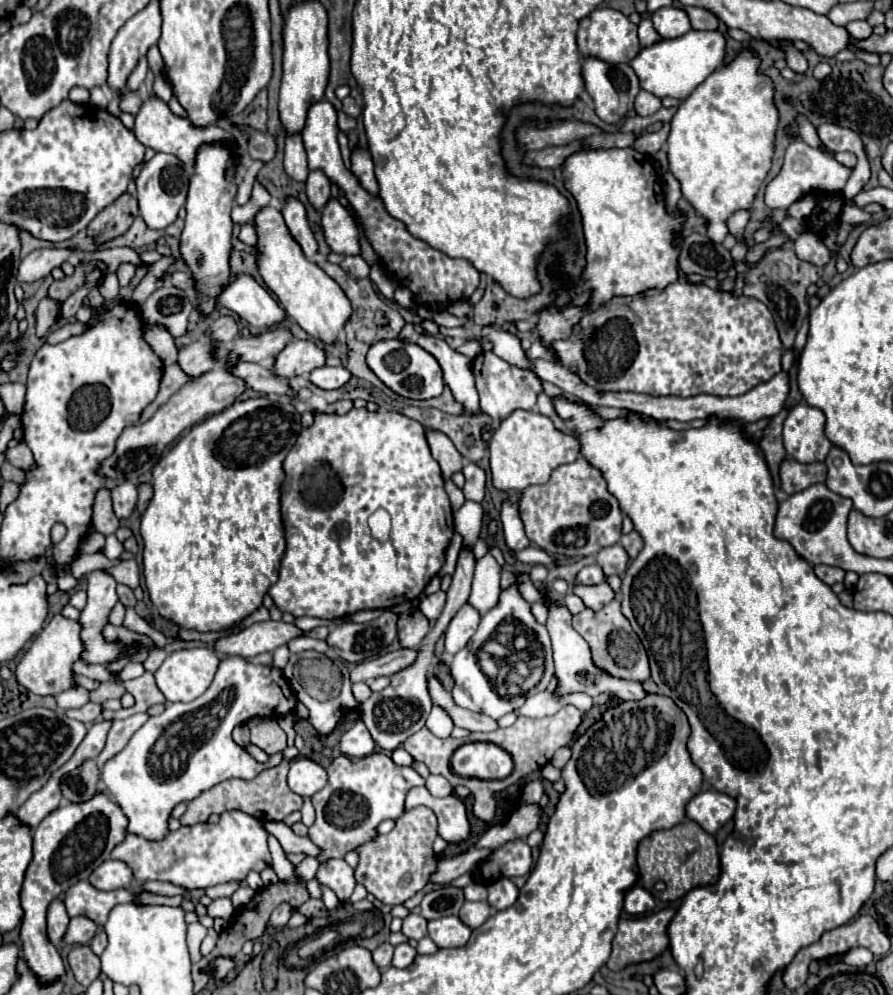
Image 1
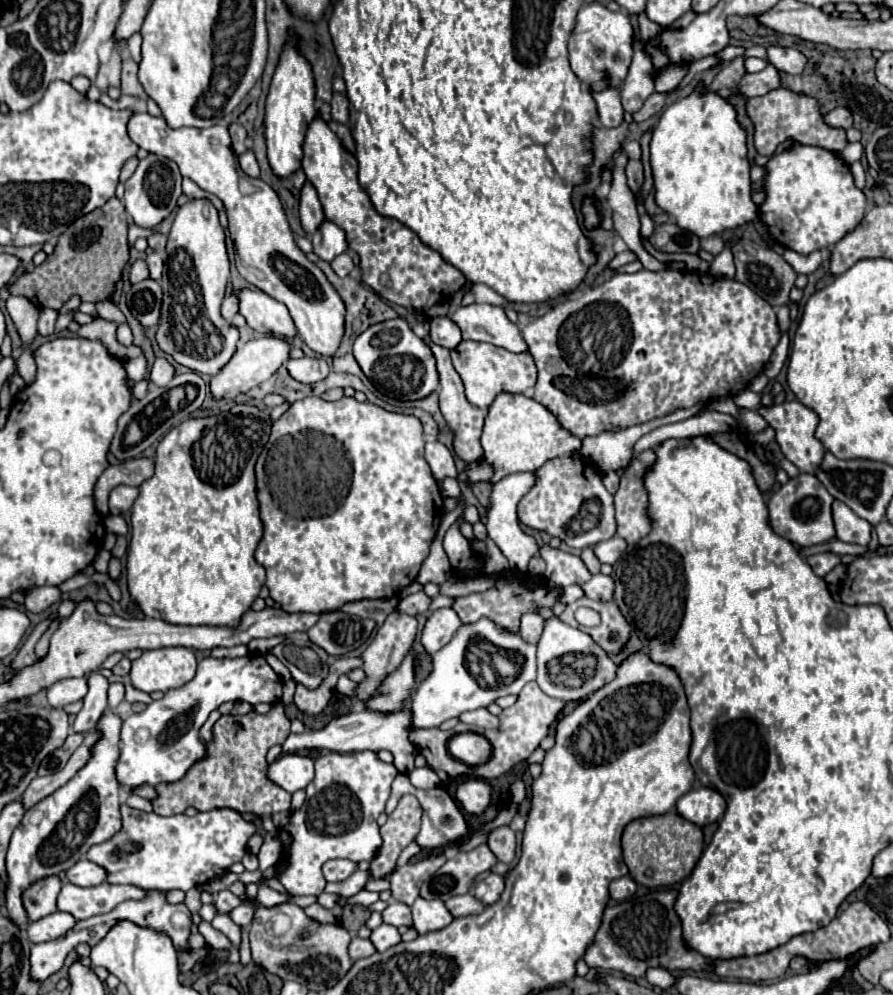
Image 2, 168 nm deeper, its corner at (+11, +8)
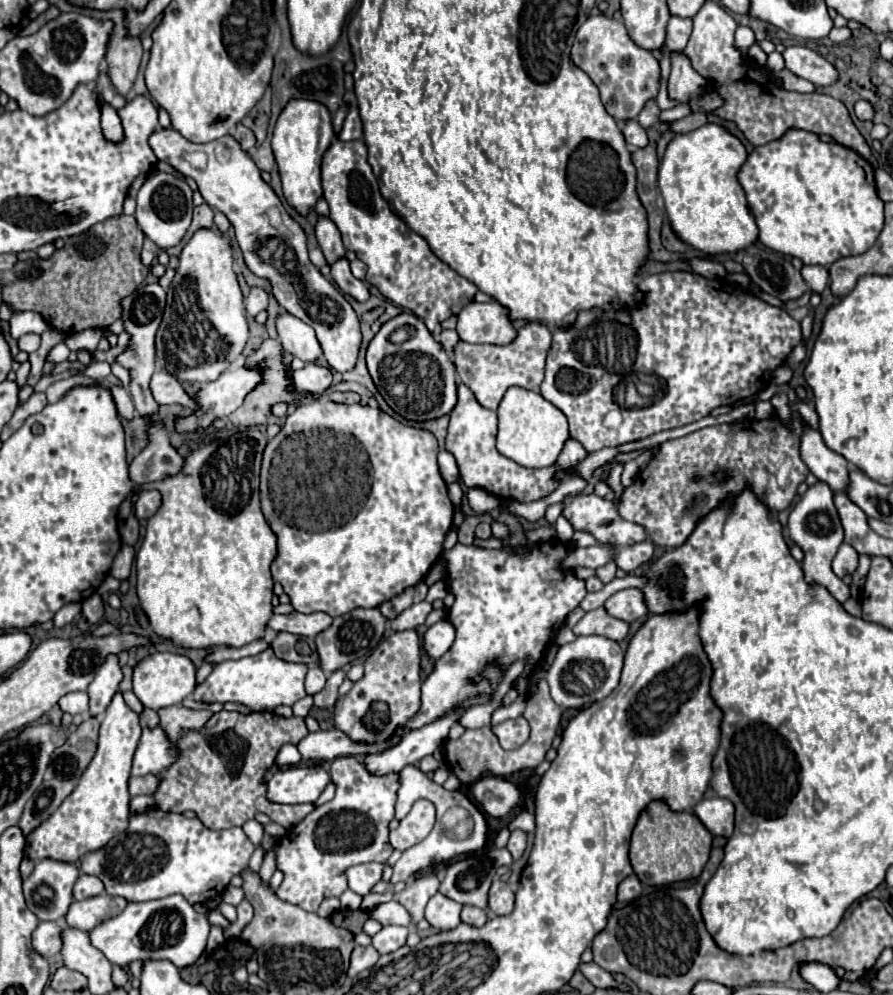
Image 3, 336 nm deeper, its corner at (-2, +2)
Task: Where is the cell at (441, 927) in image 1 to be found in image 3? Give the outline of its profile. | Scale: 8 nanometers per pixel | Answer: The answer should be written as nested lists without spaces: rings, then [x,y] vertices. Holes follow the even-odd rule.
[[[436,893],[426,905],[426,921],[438,931],[450,931],[458,927],[458,923],[462,923],[460,911],[462,911],[460,903]]]

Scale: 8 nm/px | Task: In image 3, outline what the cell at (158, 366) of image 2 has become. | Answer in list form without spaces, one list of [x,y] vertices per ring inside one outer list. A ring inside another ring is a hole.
[[[164,371],[156,373],[150,381],[150,389],[154,399],[160,405],[166,403],[178,403],[178,405],[190,405],[192,399],[188,397],[188,393],[184,391],[184,387],[180,385],[178,379],[174,379],[174,375],[166,375]]]

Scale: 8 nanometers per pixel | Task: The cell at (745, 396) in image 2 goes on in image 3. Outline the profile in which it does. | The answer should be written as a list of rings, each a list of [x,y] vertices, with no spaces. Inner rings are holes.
[[[802,421],[800,435],[800,457],[820,481],[828,483],[832,491],[844,491],[848,483],[848,461],[828,449],[822,441],[820,431],[810,427],[808,421]]]

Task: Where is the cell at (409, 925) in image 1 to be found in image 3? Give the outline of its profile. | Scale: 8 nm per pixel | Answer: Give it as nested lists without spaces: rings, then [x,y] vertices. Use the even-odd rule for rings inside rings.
[[[390,901],[384,905],[378,905],[370,917],[374,917],[376,921],[380,921],[382,925],[402,925],[402,927],[412,927],[410,923],[410,913],[406,911],[406,907],[402,907],[398,901]]]

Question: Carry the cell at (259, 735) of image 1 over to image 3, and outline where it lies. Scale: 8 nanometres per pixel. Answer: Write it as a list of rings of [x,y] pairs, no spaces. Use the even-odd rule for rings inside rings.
[[[220,711],[206,723],[200,733],[188,731],[178,739],[178,749],[182,755],[160,779],[160,787],[154,793],[156,807],[168,813],[194,811],[208,829],[228,829],[244,825],[244,821],[254,819],[256,813],[266,813],[274,823],[290,829],[298,825],[314,809],[314,805],[270,803],[270,799],[266,799],[264,777],[266,771],[274,765],[280,749],[272,747],[274,741],[294,739],[294,743],[298,743],[306,735],[308,729],[302,717],[286,719],[270,711],[252,715]],[[244,739],[250,739],[248,747],[244,747]]]

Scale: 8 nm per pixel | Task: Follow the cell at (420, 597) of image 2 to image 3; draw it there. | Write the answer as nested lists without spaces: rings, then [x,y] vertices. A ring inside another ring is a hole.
[[[422,601],[416,603],[412,607],[408,607],[406,611],[402,611],[394,621],[392,621],[392,629],[394,631],[404,631],[404,629],[416,629],[420,625],[424,625],[428,613],[432,611],[432,603]]]

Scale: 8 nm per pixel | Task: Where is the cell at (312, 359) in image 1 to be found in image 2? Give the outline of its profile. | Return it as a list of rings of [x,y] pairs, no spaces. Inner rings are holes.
[[[261,337],[247,341],[241,349],[235,351],[235,355],[221,367],[217,375],[209,381],[209,393],[213,399],[235,399],[239,393],[247,393],[255,385],[261,385],[267,381],[287,359],[289,359],[289,343],[279,337]]]

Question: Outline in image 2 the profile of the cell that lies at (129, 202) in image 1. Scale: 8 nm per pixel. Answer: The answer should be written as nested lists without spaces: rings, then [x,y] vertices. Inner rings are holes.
[[[113,197],[93,213],[79,217],[59,237],[51,257],[47,255],[47,259],[31,273],[19,275],[17,281],[7,289],[11,295],[27,297],[37,309],[61,309],[73,295],[79,295],[81,301],[89,303],[109,301],[115,295],[115,287],[123,275],[127,261],[127,213],[123,203],[117,197]]]

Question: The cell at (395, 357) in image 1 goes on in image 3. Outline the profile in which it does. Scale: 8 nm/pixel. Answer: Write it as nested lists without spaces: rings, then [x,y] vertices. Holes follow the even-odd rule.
[[[404,311],[380,327],[368,345],[366,363],[380,395],[406,419],[436,419],[450,413],[456,405],[454,365],[444,347],[432,339],[424,321],[414,313]]]

